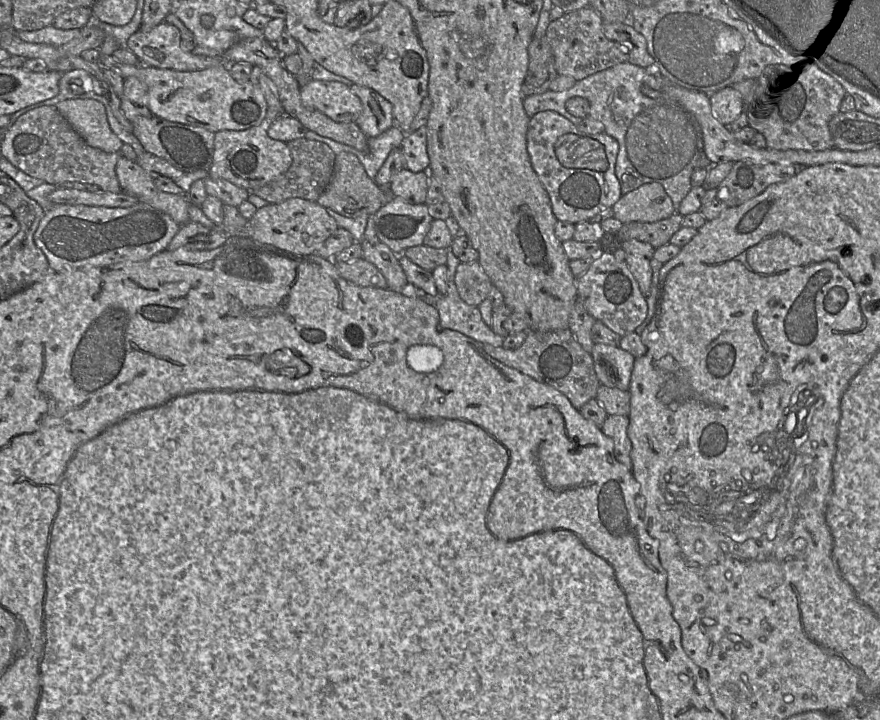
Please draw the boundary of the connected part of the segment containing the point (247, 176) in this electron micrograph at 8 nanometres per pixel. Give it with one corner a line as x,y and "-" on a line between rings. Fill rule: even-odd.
268,107
263,121
246,130
221,130
214,136
214,153
209,169
211,178
225,179
248,191
254,191
283,175
292,164
292,156
286,142
268,136
271,124
281,112

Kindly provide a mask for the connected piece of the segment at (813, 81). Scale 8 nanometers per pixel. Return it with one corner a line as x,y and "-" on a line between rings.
785,62
767,66
756,79
757,91
749,106
754,114
754,128
774,150
824,151
833,148
829,122
840,112
846,92
832,77
813,75

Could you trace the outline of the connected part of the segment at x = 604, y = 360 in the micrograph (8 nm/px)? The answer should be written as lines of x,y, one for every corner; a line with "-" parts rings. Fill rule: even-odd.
595,343
591,351
594,362
609,365
611,368
611,381
608,387
615,387
620,390
629,390
631,374
634,366
635,357
619,346

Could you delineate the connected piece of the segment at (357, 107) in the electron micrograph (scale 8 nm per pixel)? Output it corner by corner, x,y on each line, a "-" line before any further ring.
310,79
301,86
302,103
335,122
356,122
362,112
360,99
348,86
336,81

